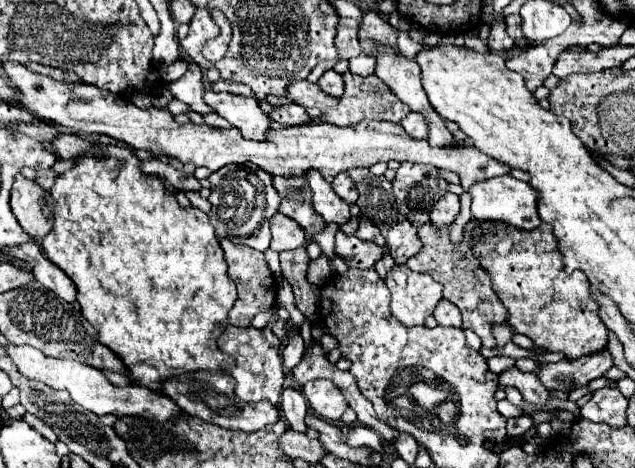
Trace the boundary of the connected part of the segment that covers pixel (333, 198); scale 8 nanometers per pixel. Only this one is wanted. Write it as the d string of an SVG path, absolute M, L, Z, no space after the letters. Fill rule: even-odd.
M309 169L305 173L305 179L309 183L309 189L313 193L313 209L327 221L327 223L337 223L343 225L351 213L349 213L349 205L345 205L345 201L341 201L331 183L327 183L317 171Z

